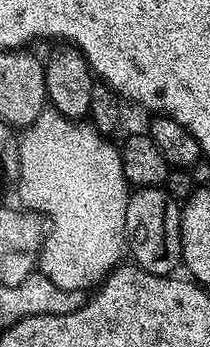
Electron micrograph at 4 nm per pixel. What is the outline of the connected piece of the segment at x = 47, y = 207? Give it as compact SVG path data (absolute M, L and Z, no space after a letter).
M45 108L38 116L38 120L34 120L34 124L27 126L23 133L19 135L19 139L21 174L18 179L18 186L20 186L20 198L24 201L21 203L27 209L35 210L37 214L43 216L50 223L50 229L47 231L44 240L44 247L40 250L39 273L46 275L50 280L54 280L54 284L58 284L58 288L70 288L71 290L88 292L93 288L99 287L100 283L108 277L108 273L121 265L123 258L120 257L125 257L126 254L126 204L128 203L130 187L127 180L124 179L119 149L115 145L112 147L108 143L111 141L105 135L99 134L96 131L96 127L87 121L67 118L53 108Z

